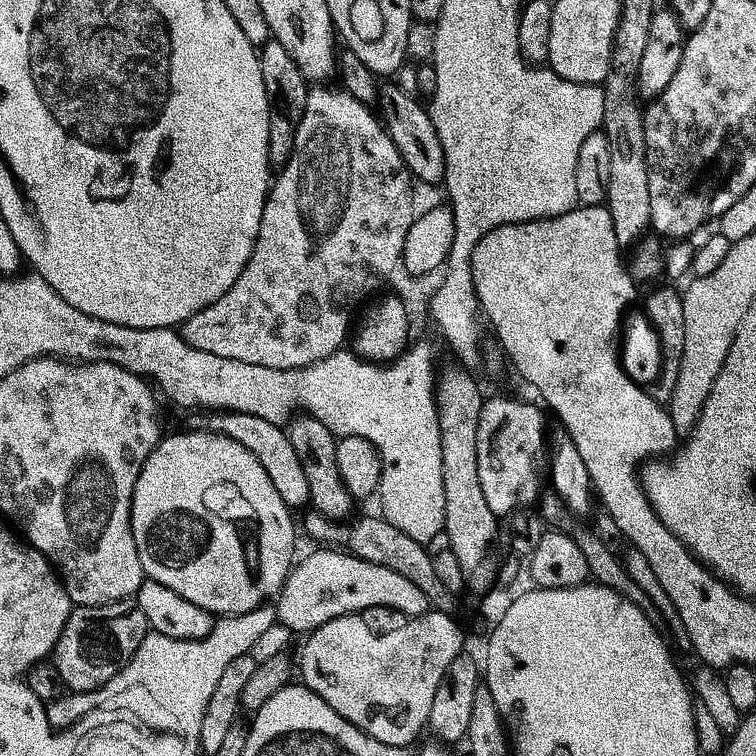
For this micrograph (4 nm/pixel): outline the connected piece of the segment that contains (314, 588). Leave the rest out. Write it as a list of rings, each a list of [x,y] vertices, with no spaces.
[[[344,550],[320,551],[324,552],[310,553],[300,565],[297,563],[291,569],[293,572],[280,592],[280,601],[274,605],[279,623],[293,634],[316,631],[312,622],[312,604],[316,608],[318,604],[368,604],[373,610],[380,610],[380,600],[416,598],[417,586],[386,566],[372,565]]]

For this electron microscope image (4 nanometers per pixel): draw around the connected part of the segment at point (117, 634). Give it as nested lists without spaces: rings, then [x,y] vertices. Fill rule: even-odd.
[[[121,602],[106,608],[76,608],[73,611],[54,653],[56,673],[69,693],[98,692],[124,668],[150,635],[147,615],[137,606],[128,607]]]

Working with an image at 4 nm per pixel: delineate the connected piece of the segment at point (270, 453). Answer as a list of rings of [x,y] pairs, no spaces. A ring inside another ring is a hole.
[[[221,412],[209,415],[207,431],[216,432],[220,436],[229,436],[234,442],[246,446],[258,462],[262,462],[266,474],[270,474],[270,482],[274,482],[274,490],[282,494],[282,502],[291,510],[308,508],[312,495],[310,482],[306,482],[306,470],[302,470],[302,462],[292,445],[292,439],[279,424],[266,422],[266,418],[254,418],[254,414],[238,414],[237,412]]]

